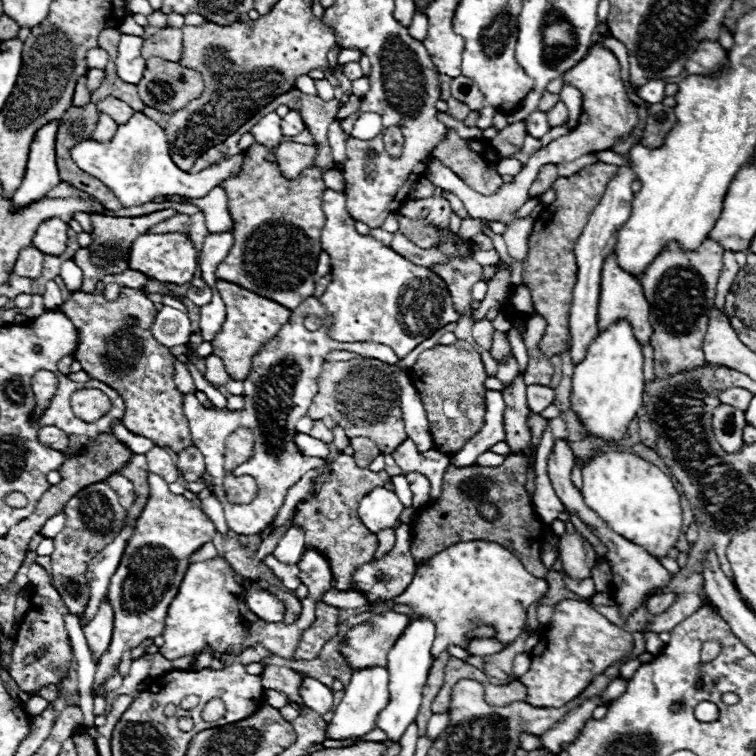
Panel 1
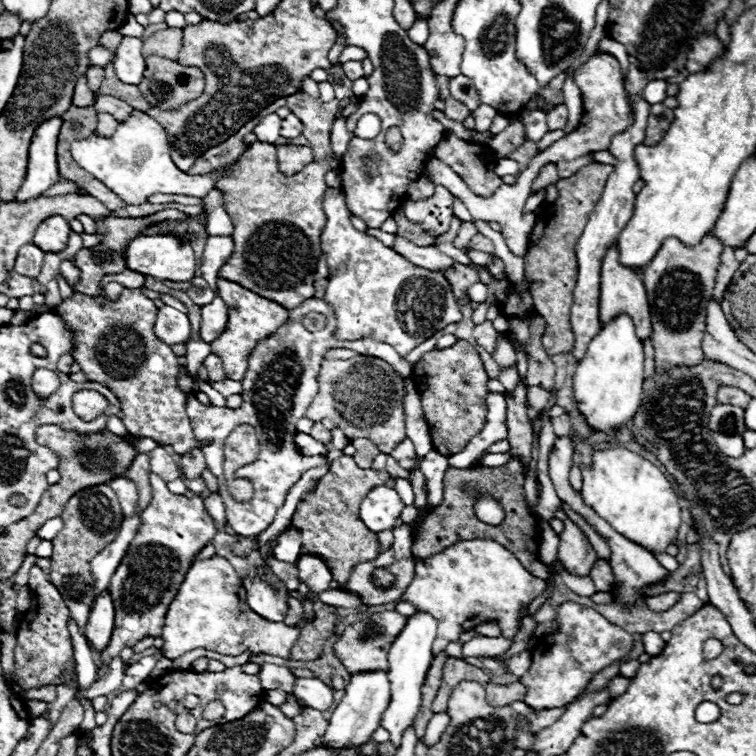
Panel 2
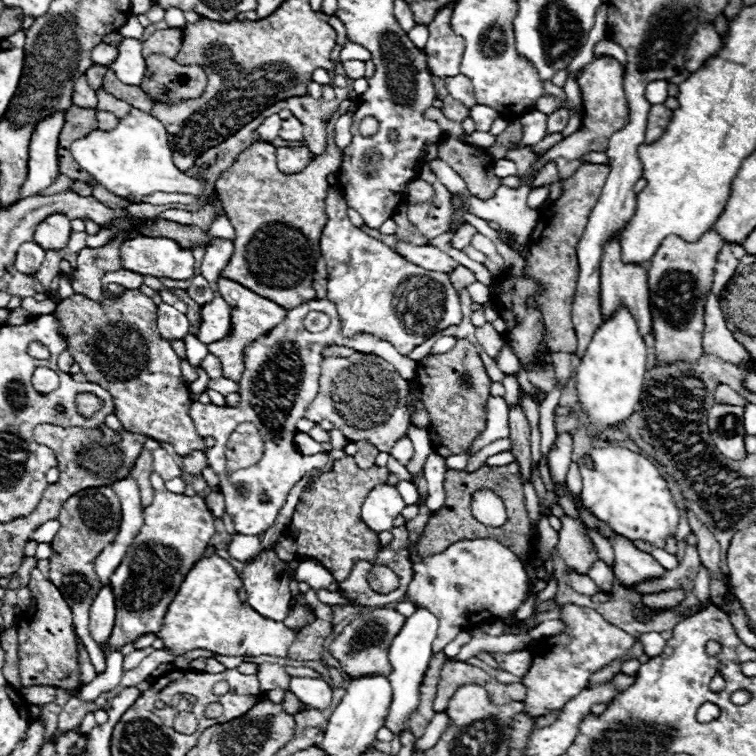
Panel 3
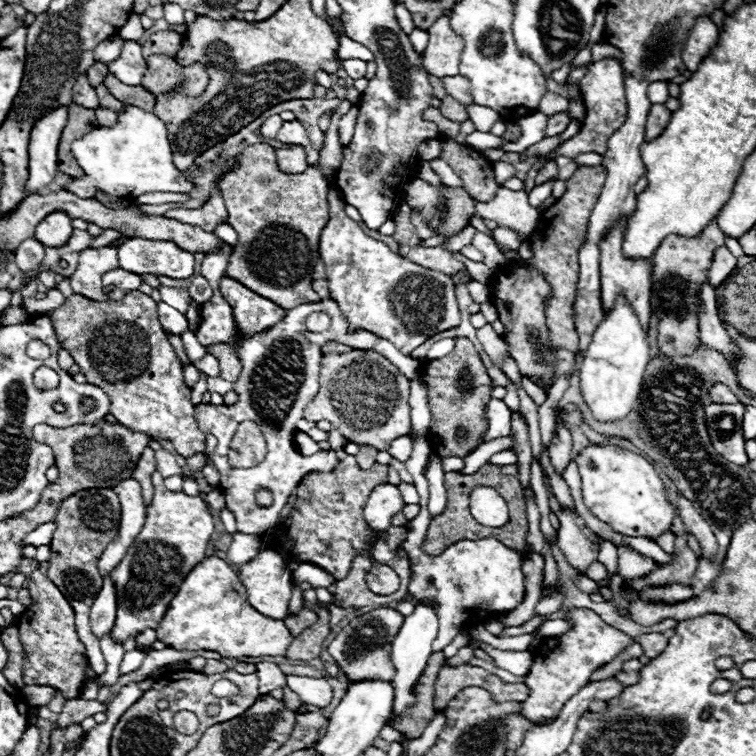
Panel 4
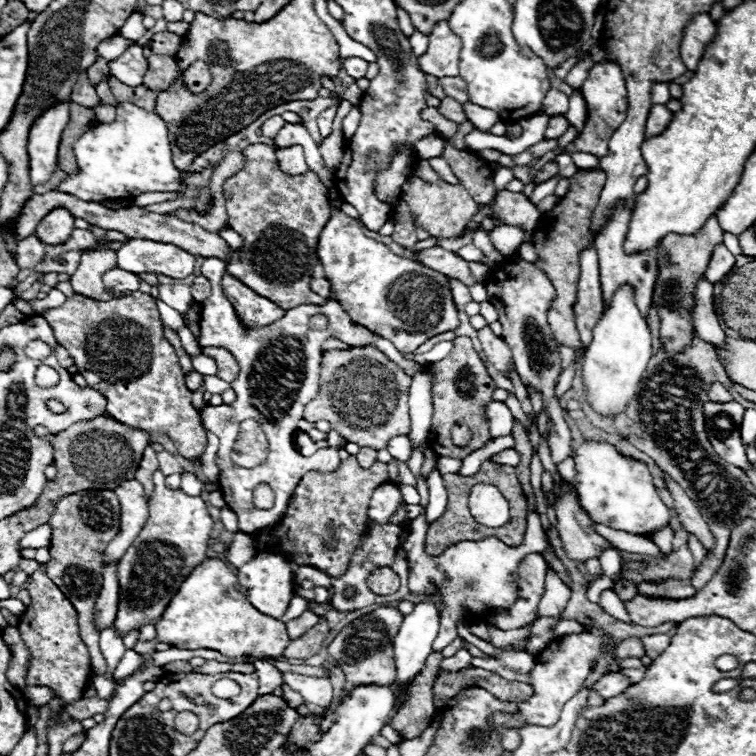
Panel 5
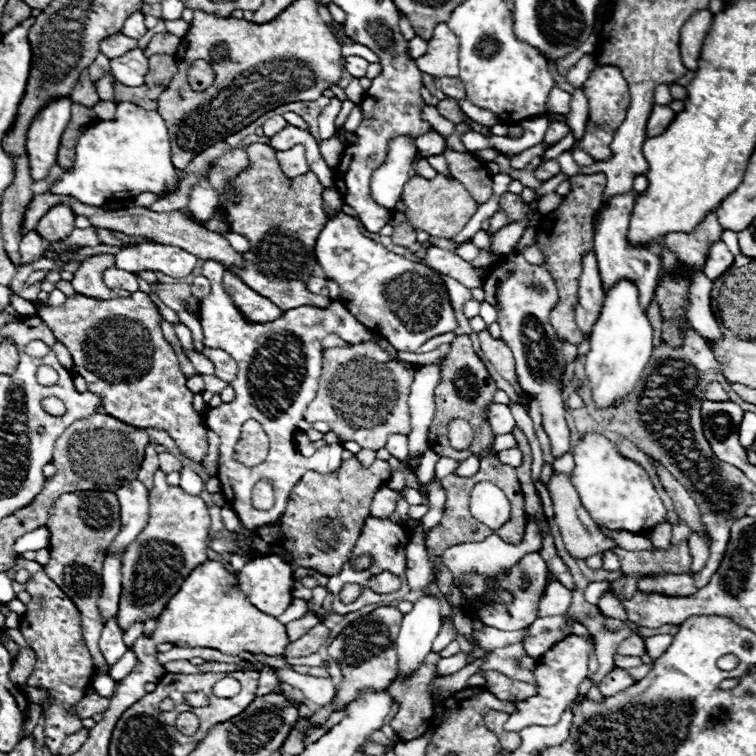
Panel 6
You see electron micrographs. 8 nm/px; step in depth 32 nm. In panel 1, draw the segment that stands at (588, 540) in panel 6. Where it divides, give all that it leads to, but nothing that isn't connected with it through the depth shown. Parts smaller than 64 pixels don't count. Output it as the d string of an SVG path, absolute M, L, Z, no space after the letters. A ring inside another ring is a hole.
M566 522L566 534L560 536L560 560L562 568L572 578L590 578L590 570L596 564L596 552L588 540Z

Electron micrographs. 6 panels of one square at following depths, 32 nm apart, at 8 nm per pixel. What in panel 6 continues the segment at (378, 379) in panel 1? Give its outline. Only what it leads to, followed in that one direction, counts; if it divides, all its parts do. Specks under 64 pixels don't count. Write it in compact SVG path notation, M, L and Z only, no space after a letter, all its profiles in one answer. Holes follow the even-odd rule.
M376 342L362 344L344 344L326 348L322 362L322 378L320 388L314 402L306 408L304 418L308 422L326 422L330 430L340 440L354 440L362 448L380 450L386 446L390 434L410 434L410 408L408 408L408 392L414 382L414 370L404 366L398 360L392 360L386 350L382 350ZM346 366L380 366L380 368L346 368Z

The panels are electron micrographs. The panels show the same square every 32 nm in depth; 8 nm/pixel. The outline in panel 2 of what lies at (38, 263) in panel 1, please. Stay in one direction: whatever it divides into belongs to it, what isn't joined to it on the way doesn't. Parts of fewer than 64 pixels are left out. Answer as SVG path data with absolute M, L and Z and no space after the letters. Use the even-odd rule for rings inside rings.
M24 244L20 250L18 250L18 256L16 256L16 264L14 264L14 270L22 276L30 276L30 278L36 278L40 274L40 268L42 268L42 262L44 262L44 252L34 244Z

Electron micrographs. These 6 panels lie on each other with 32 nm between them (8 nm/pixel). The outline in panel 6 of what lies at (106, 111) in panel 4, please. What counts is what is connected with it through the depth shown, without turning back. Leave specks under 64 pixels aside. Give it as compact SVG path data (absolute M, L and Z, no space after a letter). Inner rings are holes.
M100 100L96 106L94 106L94 112L100 120L112 120L114 118L114 110L116 110L116 100Z

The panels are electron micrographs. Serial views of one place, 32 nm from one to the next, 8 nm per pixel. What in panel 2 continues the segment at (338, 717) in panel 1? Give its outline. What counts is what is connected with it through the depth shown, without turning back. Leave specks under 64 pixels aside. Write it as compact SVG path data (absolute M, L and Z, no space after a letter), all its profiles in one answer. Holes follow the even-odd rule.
M386 672L354 674L344 690L346 690L346 694L344 694L342 702L336 706L336 710L332 712L332 718L328 722L324 742L322 742L322 748L334 750L334 752L360 748L360 746L372 742L372 734L374 734L374 730L378 730L382 714L386 712L384 708L390 704L390 682L388 682Z

